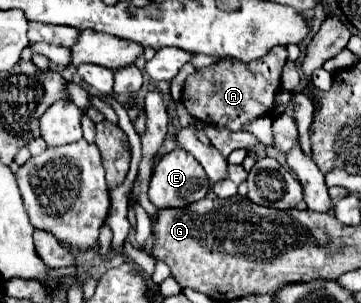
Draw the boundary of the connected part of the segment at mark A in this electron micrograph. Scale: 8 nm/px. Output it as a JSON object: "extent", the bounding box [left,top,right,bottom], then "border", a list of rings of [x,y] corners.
{"extent":[181,46,287,132],"border":[[[275,46],[267,56],[249,64],[229,56],[219,58],[215,64],[199,68],[191,76],[187,76],[181,102],[185,110],[203,124],[211,120],[211,124],[227,128],[231,132],[243,130],[251,120],[269,116],[273,112],[275,96],[281,90],[281,70],[285,62],[287,62],[285,46]]]}

